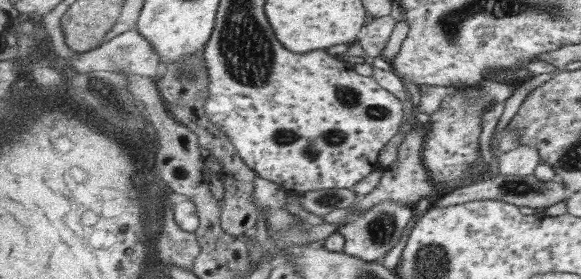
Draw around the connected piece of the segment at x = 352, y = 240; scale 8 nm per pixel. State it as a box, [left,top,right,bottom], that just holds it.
[324,200,415,262]

